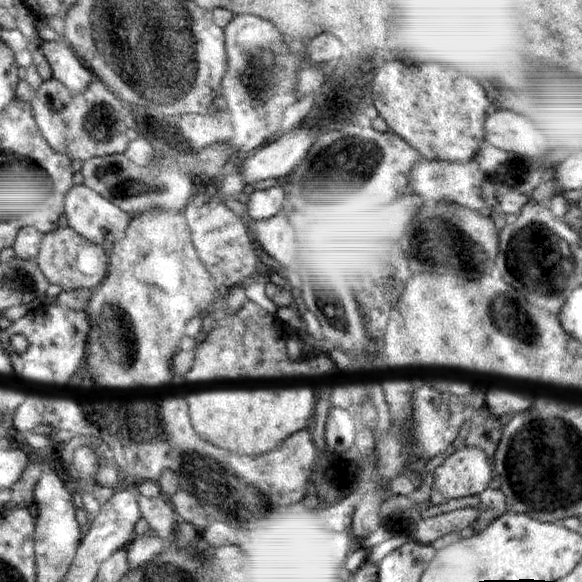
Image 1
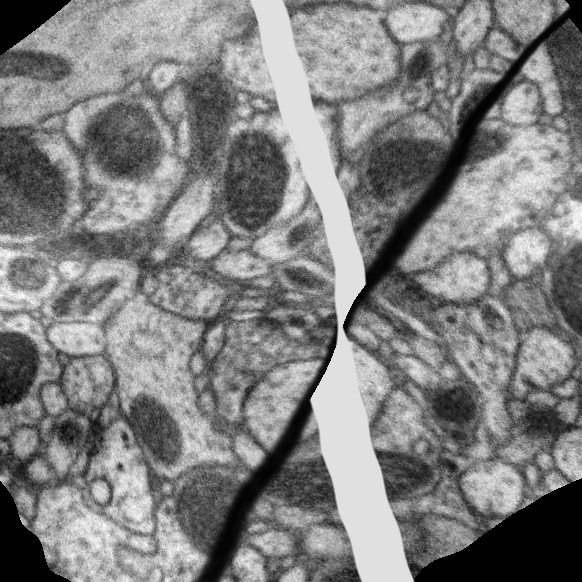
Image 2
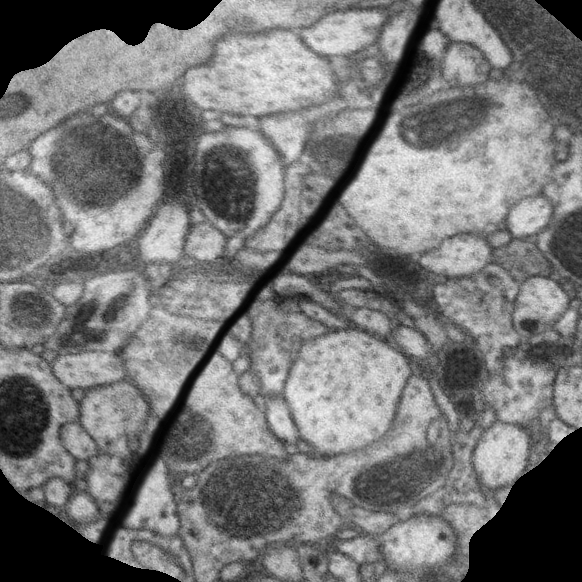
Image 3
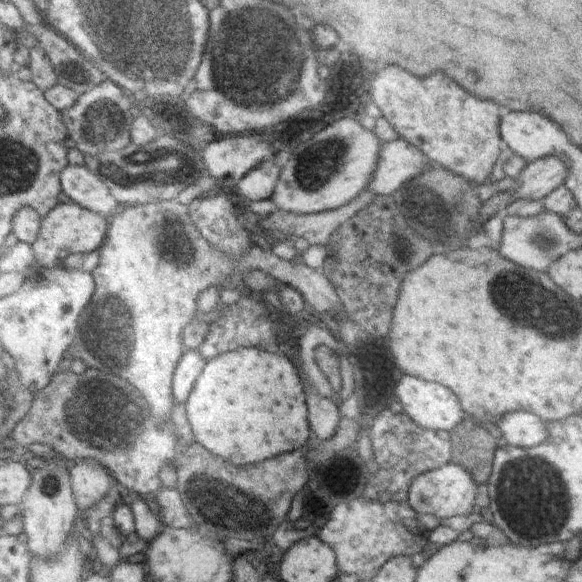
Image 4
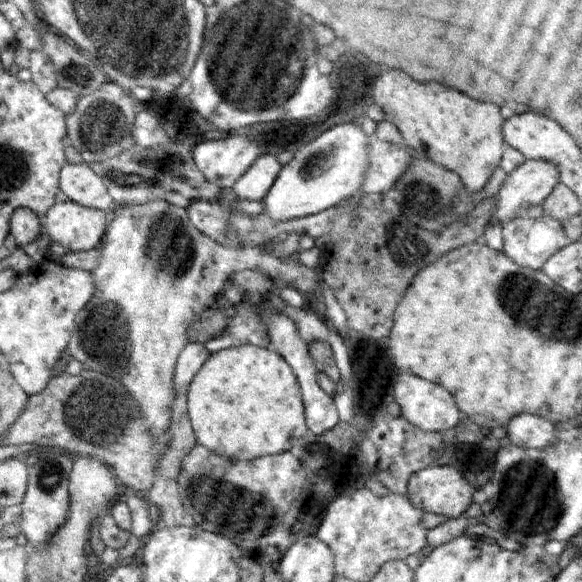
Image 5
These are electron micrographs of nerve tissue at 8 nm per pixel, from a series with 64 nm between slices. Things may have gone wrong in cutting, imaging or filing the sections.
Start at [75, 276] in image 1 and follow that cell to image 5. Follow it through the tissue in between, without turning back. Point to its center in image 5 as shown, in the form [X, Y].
[77, 228]

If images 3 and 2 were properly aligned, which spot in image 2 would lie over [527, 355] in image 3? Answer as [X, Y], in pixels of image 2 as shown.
[526, 412]

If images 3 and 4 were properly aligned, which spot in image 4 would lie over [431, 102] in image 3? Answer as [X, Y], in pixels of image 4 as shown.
[533, 280]

